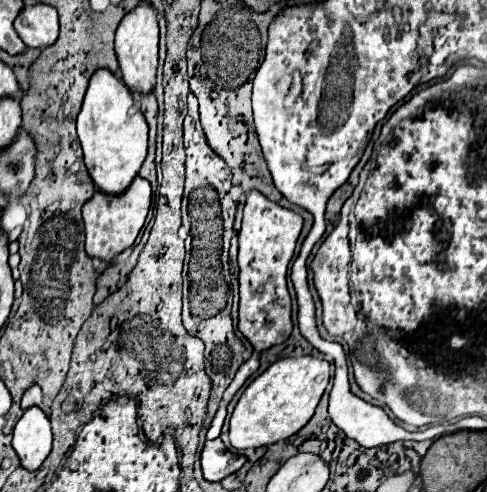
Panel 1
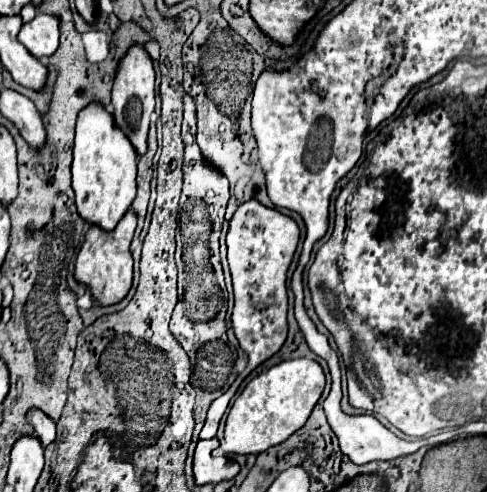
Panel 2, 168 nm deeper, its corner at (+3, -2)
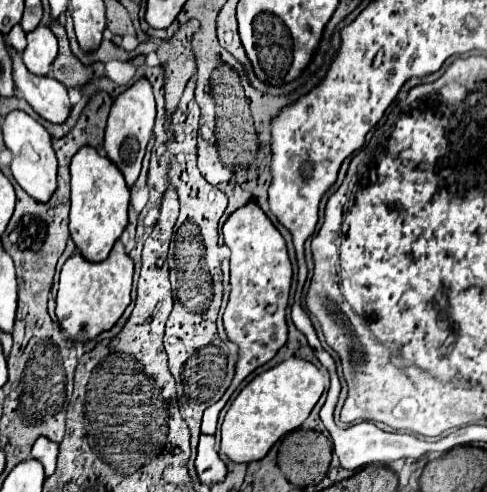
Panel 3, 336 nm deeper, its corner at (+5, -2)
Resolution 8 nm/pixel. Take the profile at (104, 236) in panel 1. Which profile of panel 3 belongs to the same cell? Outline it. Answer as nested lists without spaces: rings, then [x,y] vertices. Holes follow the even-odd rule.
[[[118,240],[104,262],[86,262],[80,254],[66,260],[60,272],[60,286],[56,296],[56,322],[68,342],[96,340],[98,334],[110,330],[130,304],[132,292],[132,258],[124,252]]]

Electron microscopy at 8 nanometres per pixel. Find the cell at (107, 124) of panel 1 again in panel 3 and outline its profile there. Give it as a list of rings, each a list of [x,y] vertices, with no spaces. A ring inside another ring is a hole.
[[[84,146],[76,152],[70,164],[72,174],[72,206],[70,206],[70,238],[78,254],[88,262],[102,262],[108,258],[114,242],[128,224],[130,190],[120,170],[100,152]]]

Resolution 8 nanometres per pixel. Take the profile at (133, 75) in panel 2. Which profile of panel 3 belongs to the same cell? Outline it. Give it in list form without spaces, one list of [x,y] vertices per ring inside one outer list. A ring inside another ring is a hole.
[[[146,78],[138,80],[134,86],[130,86],[128,90],[124,90],[112,104],[110,110],[110,118],[108,118],[108,126],[106,126],[106,140],[104,140],[104,150],[106,150],[106,158],[112,160],[122,176],[126,178],[128,188],[134,186],[138,174],[140,174],[140,158],[144,156],[144,148],[148,144],[148,138],[152,134],[152,126],[154,126],[154,116],[156,116],[156,104],[154,104],[154,94],[152,94],[152,86],[148,84]],[[126,142],[136,142],[134,146],[134,156],[132,160],[126,158],[124,160],[124,144]]]

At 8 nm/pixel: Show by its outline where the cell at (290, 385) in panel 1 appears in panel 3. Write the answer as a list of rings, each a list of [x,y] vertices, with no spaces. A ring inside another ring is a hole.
[[[290,358],[252,378],[228,408],[220,426],[220,450],[236,464],[262,460],[288,432],[302,426],[324,392],[322,372],[308,360]]]

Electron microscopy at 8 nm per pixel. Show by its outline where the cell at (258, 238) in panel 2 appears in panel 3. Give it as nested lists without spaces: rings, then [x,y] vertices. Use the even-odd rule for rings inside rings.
[[[246,204],[238,208],[222,228],[224,242],[230,248],[230,300],[224,310],[224,326],[228,338],[238,346],[238,360],[236,360],[236,374],[226,390],[226,394],[204,412],[202,418],[202,432],[214,434],[218,414],[238,388],[238,384],[254,372],[258,366],[266,364],[274,354],[286,344],[288,326],[286,326],[286,306],[290,296],[290,282],[292,282],[292,266],[288,260],[286,244],[280,232],[274,228],[270,218],[254,204]]]

